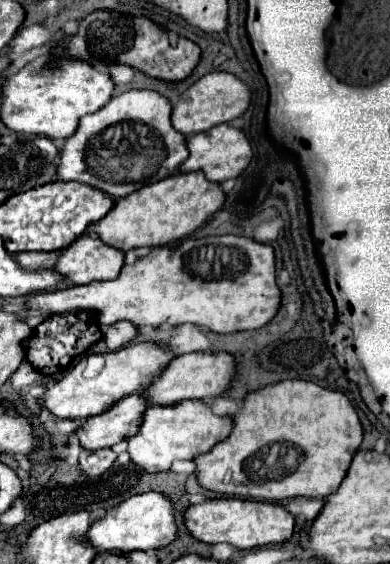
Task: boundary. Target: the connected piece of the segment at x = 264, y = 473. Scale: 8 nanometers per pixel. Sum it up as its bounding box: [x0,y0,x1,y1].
[198,380,362,502]

